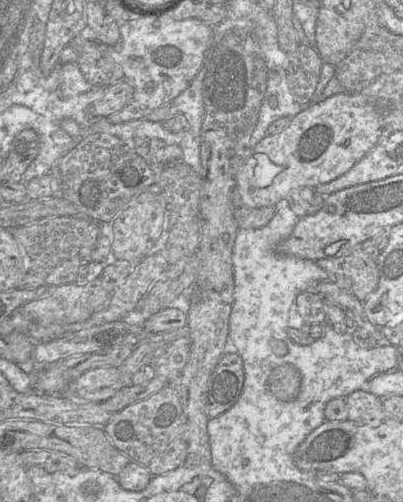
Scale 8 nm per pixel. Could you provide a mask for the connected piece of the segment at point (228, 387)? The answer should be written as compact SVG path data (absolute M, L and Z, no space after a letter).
M225 353L217 363L208 388L207 416L216 418L238 401L244 385L244 367L240 355Z

